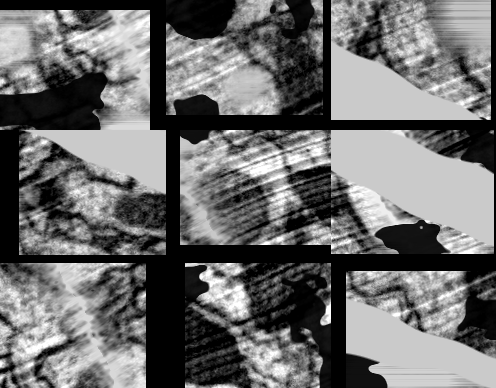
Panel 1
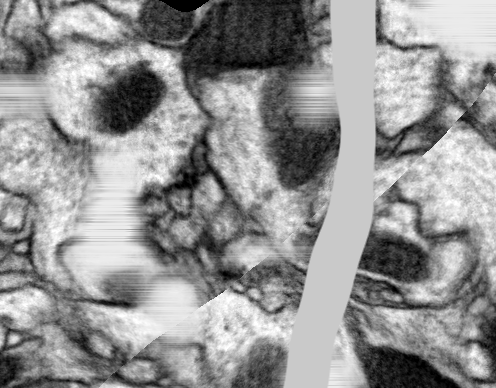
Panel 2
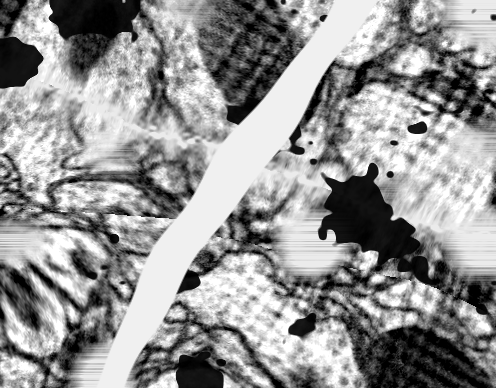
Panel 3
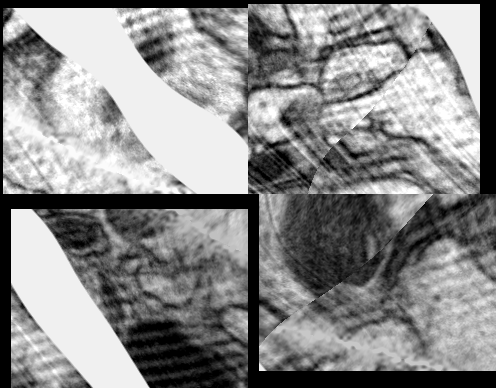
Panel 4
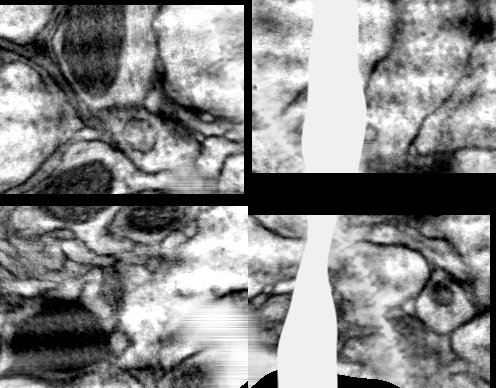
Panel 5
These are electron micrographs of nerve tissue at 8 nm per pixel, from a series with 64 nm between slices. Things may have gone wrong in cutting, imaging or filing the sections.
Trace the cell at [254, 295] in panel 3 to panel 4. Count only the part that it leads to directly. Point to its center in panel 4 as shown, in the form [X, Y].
[416, 100]

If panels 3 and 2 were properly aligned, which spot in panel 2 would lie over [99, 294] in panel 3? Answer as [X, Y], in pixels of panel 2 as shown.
[45, 332]

